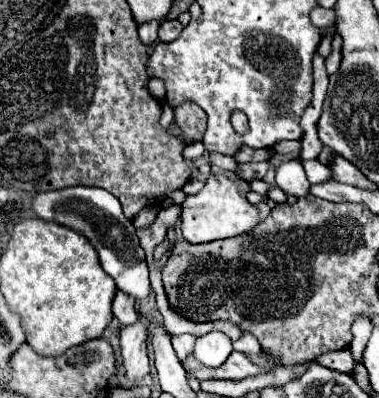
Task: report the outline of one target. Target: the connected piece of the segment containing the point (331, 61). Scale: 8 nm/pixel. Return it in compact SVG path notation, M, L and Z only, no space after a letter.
M339 37L335 39L335 45L333 45L333 53L325 59L325 67L327 67L327 73L331 75L331 73L335 73L337 71L337 67L339 67L339 63L341 63L341 53L339 53L339 49L341 49L341 41L339 41Z

